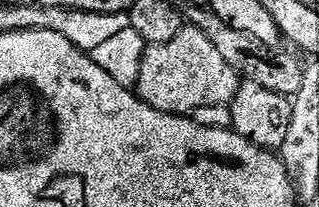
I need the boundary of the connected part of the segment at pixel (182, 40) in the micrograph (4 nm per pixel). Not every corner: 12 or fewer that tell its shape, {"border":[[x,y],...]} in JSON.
{"border":[[181,26],[145,46],[134,86],[188,117],[231,104],[239,73],[210,37]]}

